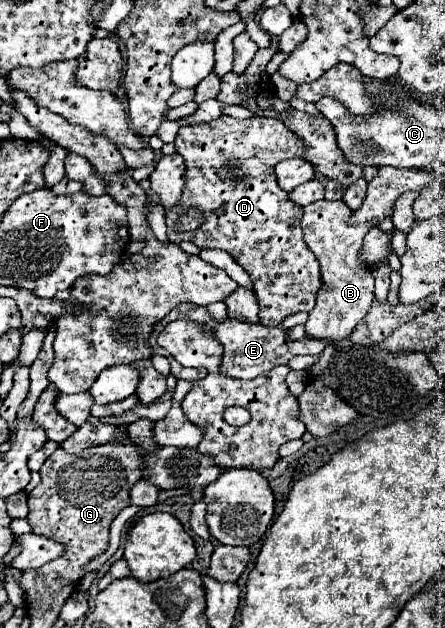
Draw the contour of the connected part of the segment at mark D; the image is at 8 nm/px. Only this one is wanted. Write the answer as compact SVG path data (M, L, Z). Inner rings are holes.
M220 116L212 122L180 126L178 136L174 140L176 152L182 154L186 162L186 186L180 204L176 204L170 212L166 212L166 226L170 242L180 244L182 240L194 242L198 248L218 248L232 254L232 258L250 274L256 290L256 298L260 304L260 324L264 326L278 326L288 314L294 312L310 312L316 302L316 294L322 288L322 276L318 260L314 258L312 250L308 250L302 228L300 228L300 214L302 208L288 198L288 194L276 184L274 166L286 158L304 156L308 146L286 130L284 122L278 118L250 118L238 120L232 116ZM198 208L204 216L204 224L196 230L180 232L178 218L190 210Z

